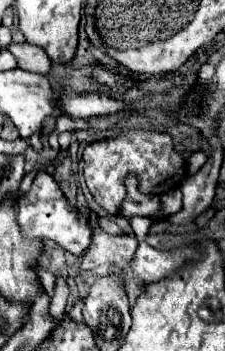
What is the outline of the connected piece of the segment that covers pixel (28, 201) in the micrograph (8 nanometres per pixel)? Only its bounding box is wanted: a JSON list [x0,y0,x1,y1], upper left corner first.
[18,173,90,255]

